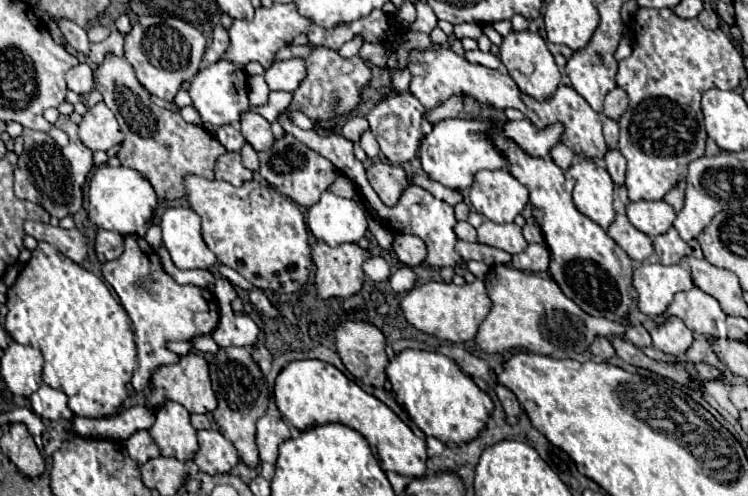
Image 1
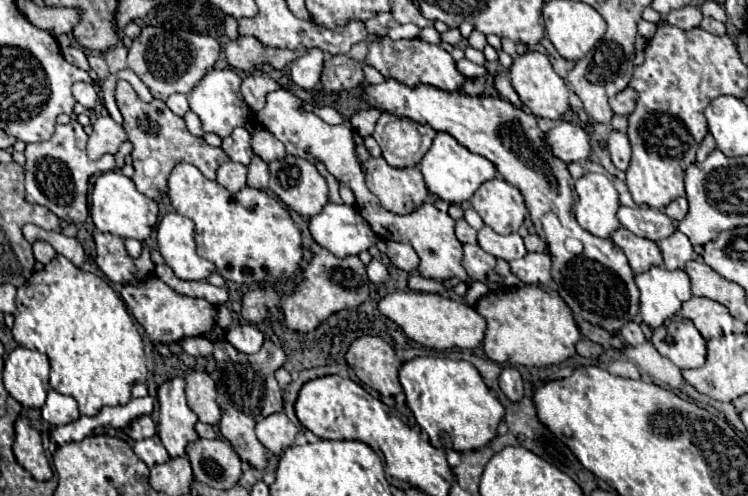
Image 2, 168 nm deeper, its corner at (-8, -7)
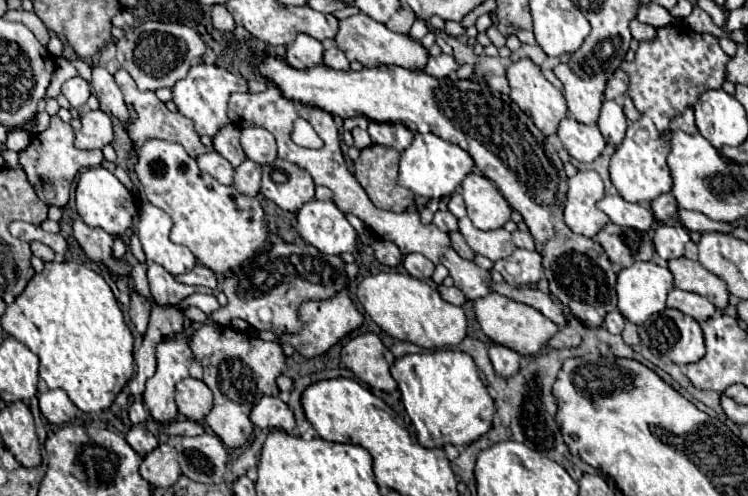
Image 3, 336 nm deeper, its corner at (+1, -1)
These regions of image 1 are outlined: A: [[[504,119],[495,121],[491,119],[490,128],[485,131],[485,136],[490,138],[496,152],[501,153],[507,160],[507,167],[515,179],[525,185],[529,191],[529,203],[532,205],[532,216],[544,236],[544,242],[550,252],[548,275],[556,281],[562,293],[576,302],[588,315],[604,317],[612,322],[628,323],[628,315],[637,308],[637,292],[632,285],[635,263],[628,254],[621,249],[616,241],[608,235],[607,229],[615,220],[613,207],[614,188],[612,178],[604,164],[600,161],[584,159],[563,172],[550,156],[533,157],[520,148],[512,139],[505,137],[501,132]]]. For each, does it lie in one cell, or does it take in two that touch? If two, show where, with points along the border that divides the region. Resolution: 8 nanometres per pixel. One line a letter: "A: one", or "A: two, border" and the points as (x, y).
A: two, border (565, 172), (564, 175), (573, 180), (571, 191), (573, 204), (585, 216), (606, 230)

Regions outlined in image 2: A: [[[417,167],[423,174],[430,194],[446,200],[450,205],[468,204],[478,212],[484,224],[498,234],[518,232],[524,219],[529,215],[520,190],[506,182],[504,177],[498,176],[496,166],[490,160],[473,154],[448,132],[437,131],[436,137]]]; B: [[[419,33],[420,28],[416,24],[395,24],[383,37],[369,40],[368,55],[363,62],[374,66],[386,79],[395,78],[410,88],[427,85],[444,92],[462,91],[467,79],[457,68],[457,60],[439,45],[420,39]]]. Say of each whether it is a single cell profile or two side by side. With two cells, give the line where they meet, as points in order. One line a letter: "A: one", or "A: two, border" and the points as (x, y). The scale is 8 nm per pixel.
A: two, border (498, 176), (484, 181), (472, 194), (467, 201), (468, 203)
B: two, border (383, 36), (393, 40), (417, 37)

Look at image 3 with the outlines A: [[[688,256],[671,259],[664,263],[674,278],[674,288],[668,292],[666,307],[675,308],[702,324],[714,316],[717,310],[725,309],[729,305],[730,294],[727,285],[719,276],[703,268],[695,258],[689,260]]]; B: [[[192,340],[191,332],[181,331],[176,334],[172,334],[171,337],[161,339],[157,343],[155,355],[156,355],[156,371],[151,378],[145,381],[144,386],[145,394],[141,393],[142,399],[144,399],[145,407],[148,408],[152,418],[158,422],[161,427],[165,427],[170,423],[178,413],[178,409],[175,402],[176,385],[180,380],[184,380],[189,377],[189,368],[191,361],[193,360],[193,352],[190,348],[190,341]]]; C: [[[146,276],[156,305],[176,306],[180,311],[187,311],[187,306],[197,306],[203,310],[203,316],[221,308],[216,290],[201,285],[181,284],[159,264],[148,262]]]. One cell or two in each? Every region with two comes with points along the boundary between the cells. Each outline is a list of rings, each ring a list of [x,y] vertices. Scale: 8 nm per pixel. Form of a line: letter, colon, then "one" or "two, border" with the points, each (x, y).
A: two, border (674, 287), (703, 295), (717, 309)
B: one
C: two, border (214, 293), (194, 291), (178, 307)

